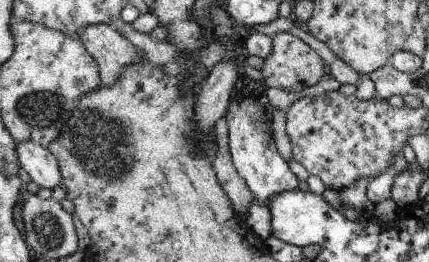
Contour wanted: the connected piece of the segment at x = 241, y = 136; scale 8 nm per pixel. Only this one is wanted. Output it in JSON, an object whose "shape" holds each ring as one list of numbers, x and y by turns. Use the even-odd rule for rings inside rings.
{"shape":[[237,94,235,100,230,100,225,115,228,127,228,144,233,165,239,175,247,182,254,201,260,204,268,203,279,192,297,190,297,177,291,173,289,165,283,161,279,151,275,149,275,141,271,137,271,127,265,123,269,109,259,105,257,99]]}

